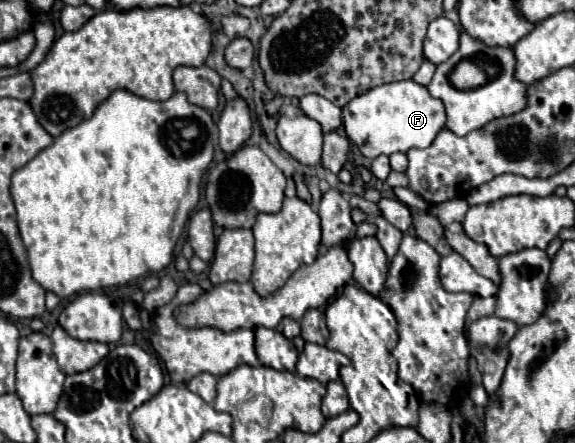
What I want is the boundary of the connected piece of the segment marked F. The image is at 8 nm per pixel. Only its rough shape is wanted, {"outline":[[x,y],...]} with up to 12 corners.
{"outline":[[413,80],[343,108],[365,158],[427,148],[445,106]]}

